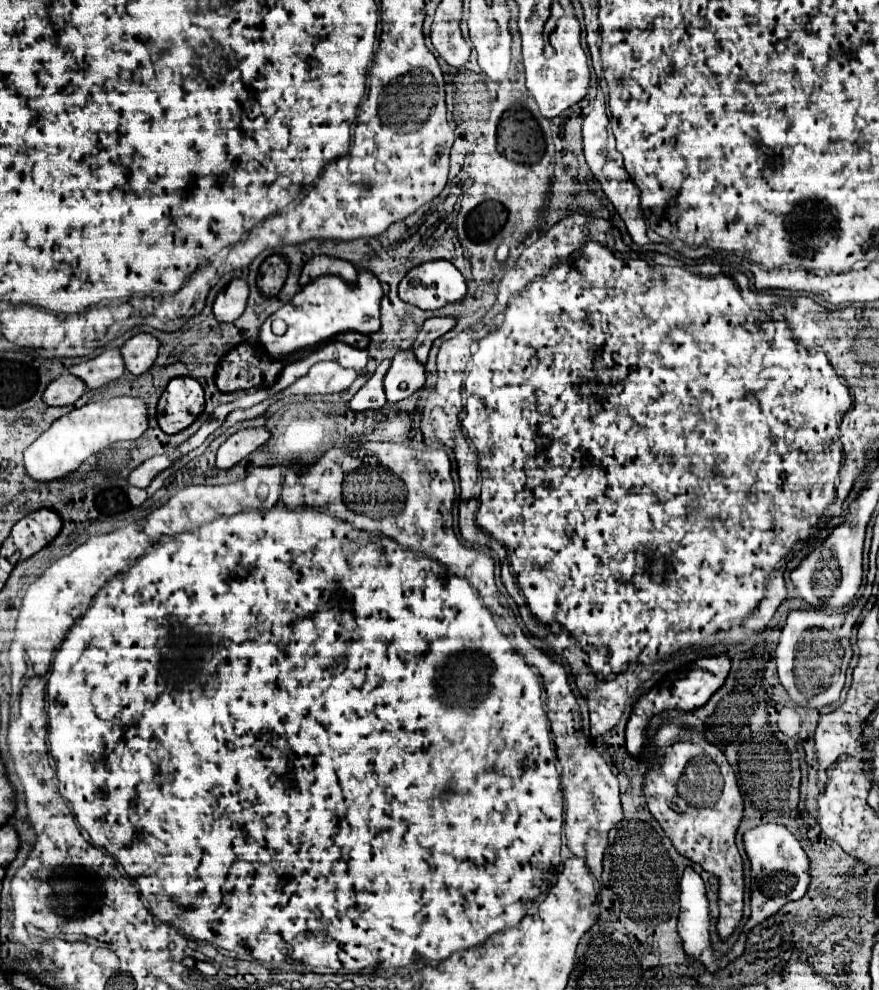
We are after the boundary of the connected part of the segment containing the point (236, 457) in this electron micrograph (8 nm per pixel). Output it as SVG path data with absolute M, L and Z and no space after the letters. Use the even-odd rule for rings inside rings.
M265 427L237 431L219 447L217 467L219 469L231 469L241 459L245 459L249 453L253 453L257 447L261 447L269 437L271 437L271 433Z

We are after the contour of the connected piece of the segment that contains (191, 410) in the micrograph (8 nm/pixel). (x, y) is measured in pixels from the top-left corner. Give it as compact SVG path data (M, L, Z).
M175 377L169 381L157 405L159 427L167 435L187 429L205 407L201 385L191 377Z

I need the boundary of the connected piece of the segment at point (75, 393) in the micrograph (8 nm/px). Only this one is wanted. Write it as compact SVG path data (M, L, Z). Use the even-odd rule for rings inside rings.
M63 373L43 393L43 401L47 405L73 405L85 391L83 381L77 381L75 375Z

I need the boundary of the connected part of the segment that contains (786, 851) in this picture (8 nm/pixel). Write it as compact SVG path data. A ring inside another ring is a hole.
M765 823L743 835L745 851L751 863L751 905L753 927L775 915L785 903L797 901L807 893L811 861L801 843L781 825Z

